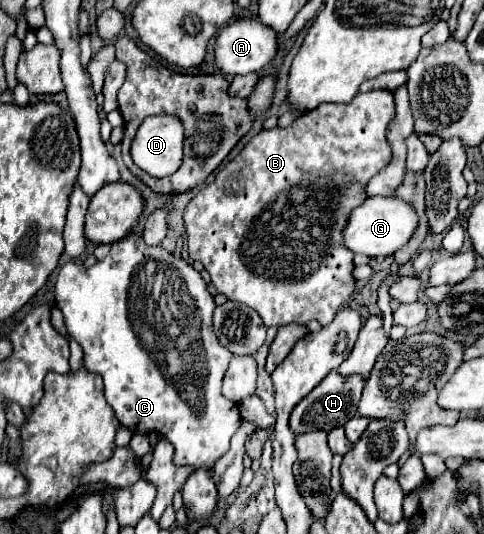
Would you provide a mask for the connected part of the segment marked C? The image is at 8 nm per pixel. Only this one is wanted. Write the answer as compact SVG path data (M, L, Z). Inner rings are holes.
M129 234L123 240L114 243L111 246L109 256L106 256L105 260L95 262L90 268L86 268L81 260L76 259L69 261L59 270L59 276L57 276L55 284L55 302L57 302L57 306L61 308L61 312L65 316L65 326L69 330L69 334L81 344L81 348L85 352L85 368L89 372L95 372L95 374L103 376L107 404L113 408L117 420L123 426L127 426L129 430L133 430L137 434L157 432L159 436L167 438L173 444L173 448L175 448L175 464L177 466L191 466L191 468L207 468L207 470L211 470L215 466L215 462L229 450L229 442L231 442L233 434L241 426L241 416L239 416L237 404L233 404L231 400L221 396L221 382L223 382L225 370L227 370L229 360L233 358L233 354L225 346L219 344L219 340L217 340L217 336L213 332L213 324L211 324L211 316L213 316L213 310L215 310L213 296L207 292L207 284L201 278L201 274L191 264L187 264L185 260L175 260L173 254L169 254L165 248L147 246L143 242L143 238L137 236L137 234ZM173 322L177 326L181 326L181 330L173 330Z

